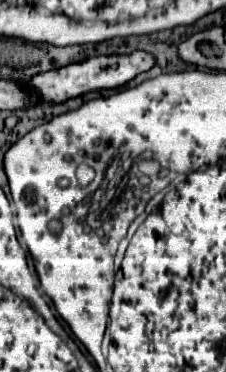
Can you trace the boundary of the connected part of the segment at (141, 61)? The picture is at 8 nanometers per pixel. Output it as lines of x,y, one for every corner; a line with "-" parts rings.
134,50
124,56
116,56
116,54
114,56
94,56
84,62
62,66
58,70
40,72
30,80
30,86
34,86
34,90
40,90
40,94
48,94
46,102
66,102
68,98
76,98
76,96
82,96
92,90
122,88
138,74
150,70
154,64
156,64
156,58
144,50

